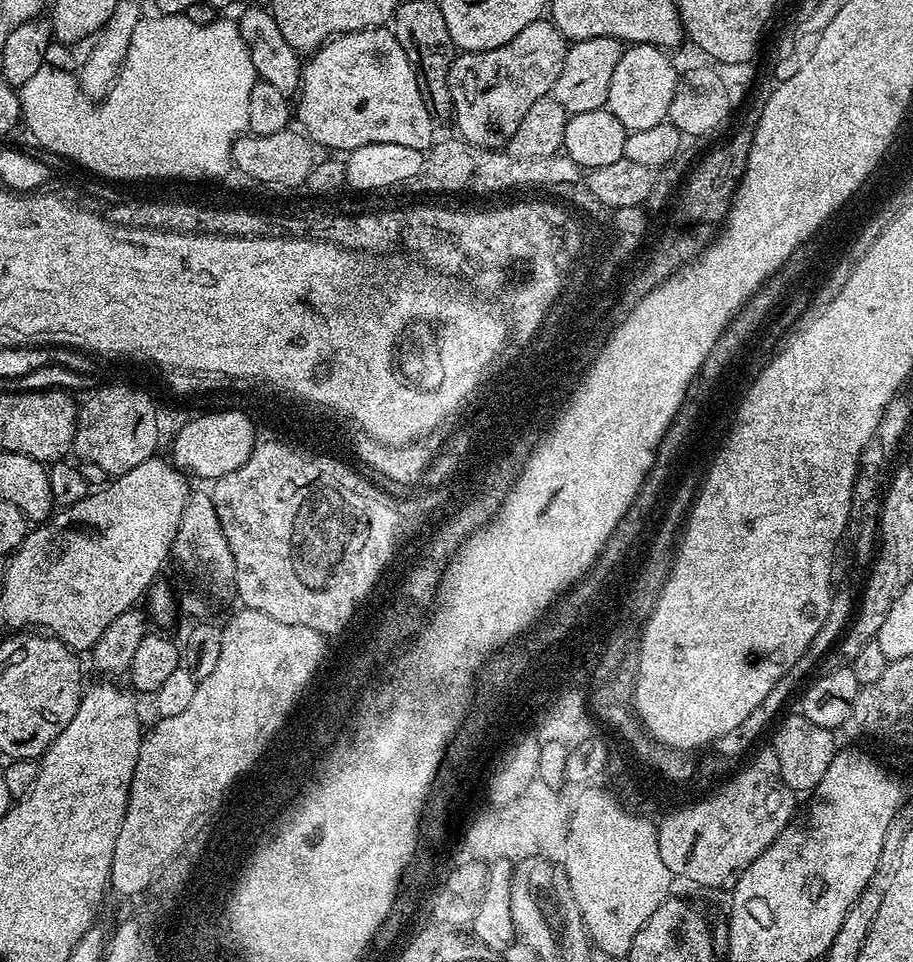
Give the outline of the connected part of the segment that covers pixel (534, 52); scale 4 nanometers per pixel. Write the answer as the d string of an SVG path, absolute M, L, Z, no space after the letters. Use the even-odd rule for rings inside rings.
M541 18L530 22L522 34L518 34L506 46L498 46L485 52L460 52L450 66L450 98L452 99L452 116L456 120L459 139L465 140L476 148L500 150L518 130L522 118L526 118L526 110L538 102L538 98L549 95L558 82L558 74L562 74L562 66L566 62L569 41L559 32L551 19Z

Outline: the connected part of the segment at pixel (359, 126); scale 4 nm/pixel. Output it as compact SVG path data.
M387 27L371 28L370 30L362 30L361 32L351 32L345 36L337 36L336 39L328 41L322 48L317 48L315 52L307 57L306 63L302 68L302 83L298 88L298 101L294 108L295 115L300 116L299 127L303 129L313 145L324 148L333 148L336 152L347 154L354 151L358 146L366 146L374 142L394 142L398 146L414 146L414 150L424 152L432 147L434 137L432 137L432 124L434 125L434 117L429 112L426 102L422 98L422 90L418 86L418 78L416 71L412 69L410 58L406 58L406 50L402 50L402 46L396 41L395 31L389 30Z

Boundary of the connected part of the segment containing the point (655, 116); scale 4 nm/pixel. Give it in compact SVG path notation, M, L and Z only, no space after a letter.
M653 44L629 45L614 68L606 107L628 131L648 130L667 119L679 77L663 49Z

